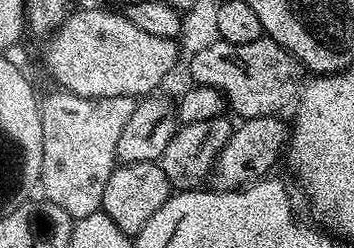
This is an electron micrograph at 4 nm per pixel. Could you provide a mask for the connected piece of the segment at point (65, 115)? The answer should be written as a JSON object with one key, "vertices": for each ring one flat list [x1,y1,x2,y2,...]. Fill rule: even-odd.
{"vertices":[[57,92,40,99,43,124,43,156,41,157,40,193,44,201,63,208,76,220,101,210,103,188,111,180,111,172,118,165,119,136,137,102,127,96,84,98,78,94]]}

